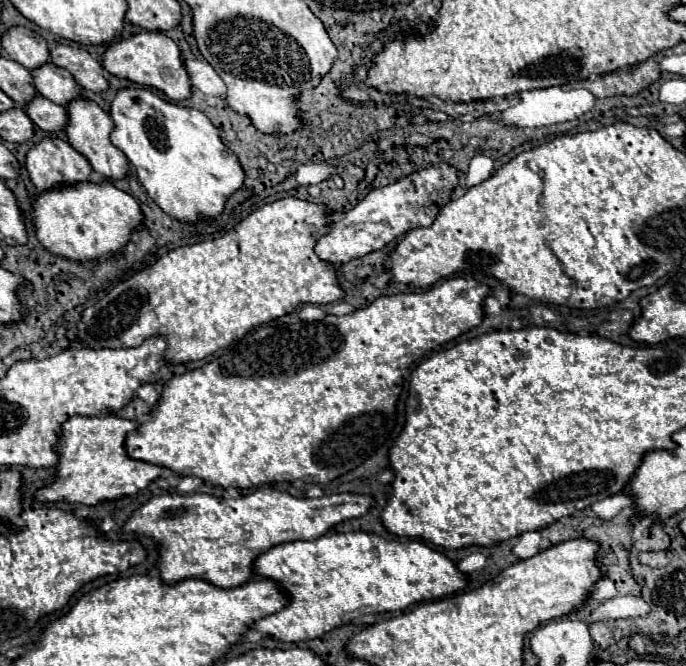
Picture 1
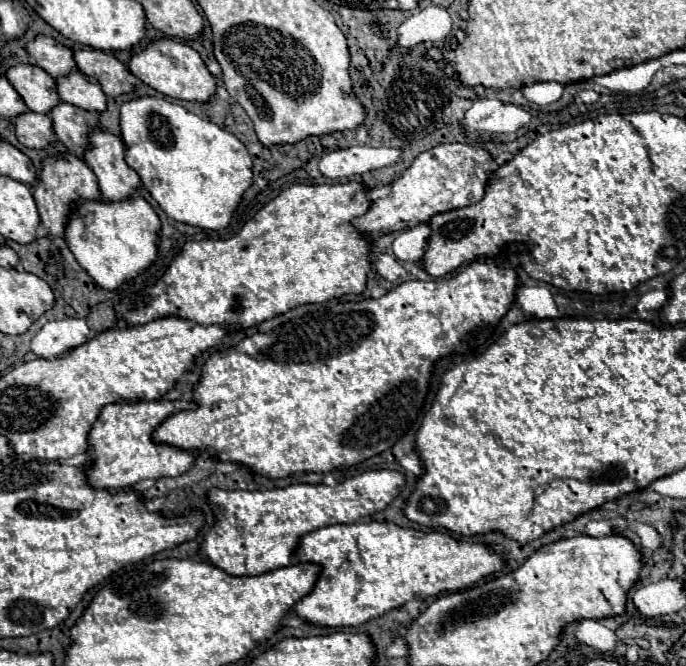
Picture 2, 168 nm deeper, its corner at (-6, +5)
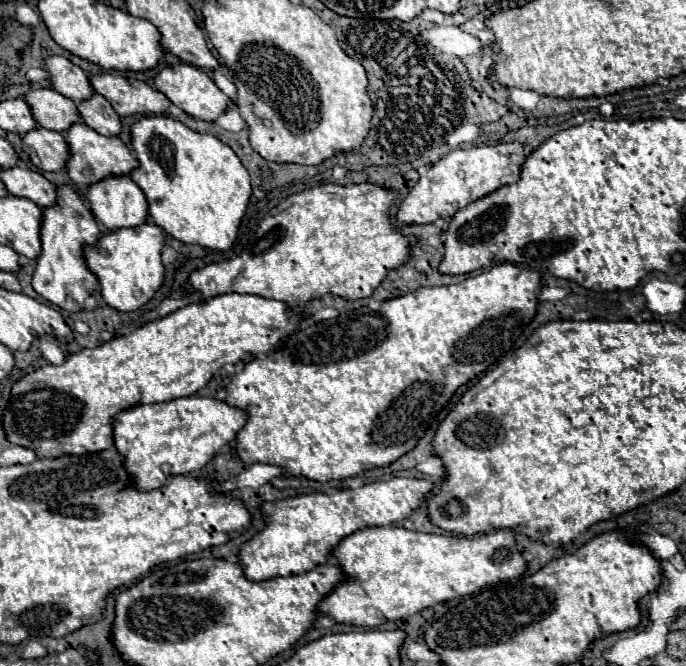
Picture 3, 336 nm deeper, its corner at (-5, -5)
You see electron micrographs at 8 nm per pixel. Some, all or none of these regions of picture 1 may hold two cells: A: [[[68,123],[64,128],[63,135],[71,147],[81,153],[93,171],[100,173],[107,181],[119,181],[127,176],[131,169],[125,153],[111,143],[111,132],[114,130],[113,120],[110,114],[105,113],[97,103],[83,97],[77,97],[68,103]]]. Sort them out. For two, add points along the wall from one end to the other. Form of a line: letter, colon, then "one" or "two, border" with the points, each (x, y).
A: one

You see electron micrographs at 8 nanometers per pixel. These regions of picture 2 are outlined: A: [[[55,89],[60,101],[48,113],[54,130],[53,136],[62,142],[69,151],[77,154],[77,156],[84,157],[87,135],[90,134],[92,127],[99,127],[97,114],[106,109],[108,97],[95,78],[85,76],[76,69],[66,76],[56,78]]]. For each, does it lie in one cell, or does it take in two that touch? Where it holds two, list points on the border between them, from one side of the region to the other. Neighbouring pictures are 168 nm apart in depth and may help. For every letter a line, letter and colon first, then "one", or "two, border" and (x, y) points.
A: two, border (60, 101), (72, 103), (91, 110), (96, 114)

